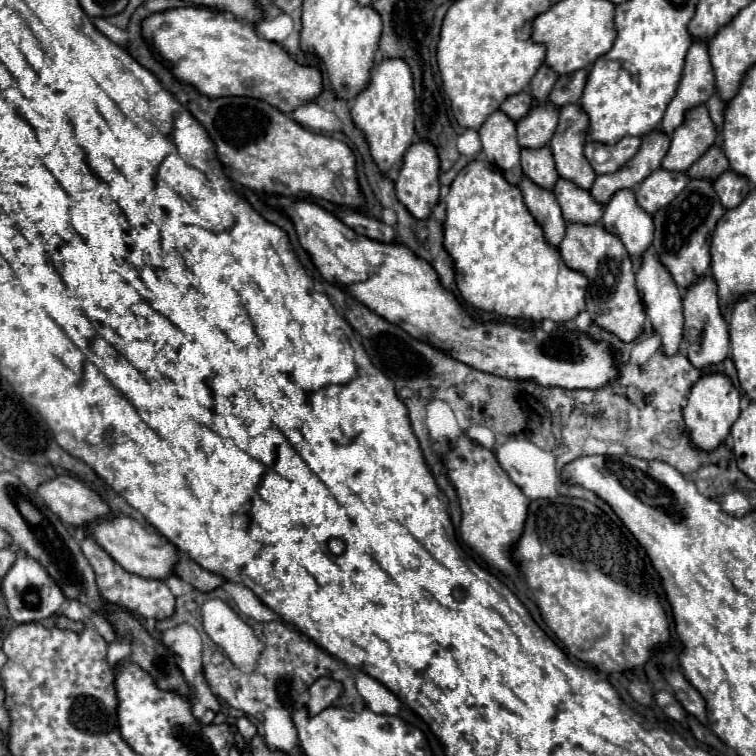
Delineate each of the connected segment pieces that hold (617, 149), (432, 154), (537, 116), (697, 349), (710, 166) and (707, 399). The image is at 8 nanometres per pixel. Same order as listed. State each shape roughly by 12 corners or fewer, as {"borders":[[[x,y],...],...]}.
{"borders":[[[639,137],[617,145],[585,143],[585,157],[597,175],[615,173],[639,151]],[[431,143],[407,149],[395,193],[415,219],[439,201]],[[551,103],[517,123],[519,145],[547,147],[559,123]],[[703,277],[683,297],[683,347],[695,369],[729,357],[717,285]],[[713,145],[687,171],[689,177],[717,179],[729,169],[721,147]],[[725,375],[691,387],[683,421],[691,445],[723,445],[741,411]]]}

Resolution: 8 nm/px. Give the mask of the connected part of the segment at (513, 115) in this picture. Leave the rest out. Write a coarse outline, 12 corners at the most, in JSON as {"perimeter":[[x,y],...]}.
{"perimeter":[[527,91],[509,97],[501,111],[519,121],[533,99]]}

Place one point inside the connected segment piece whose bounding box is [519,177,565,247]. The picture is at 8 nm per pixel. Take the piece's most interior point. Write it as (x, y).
(541, 204)

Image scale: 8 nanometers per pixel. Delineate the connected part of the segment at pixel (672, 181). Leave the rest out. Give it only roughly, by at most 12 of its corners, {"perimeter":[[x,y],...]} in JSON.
{"perimeter":[[659,169],[635,189],[653,215],[687,187],[685,173]]}

